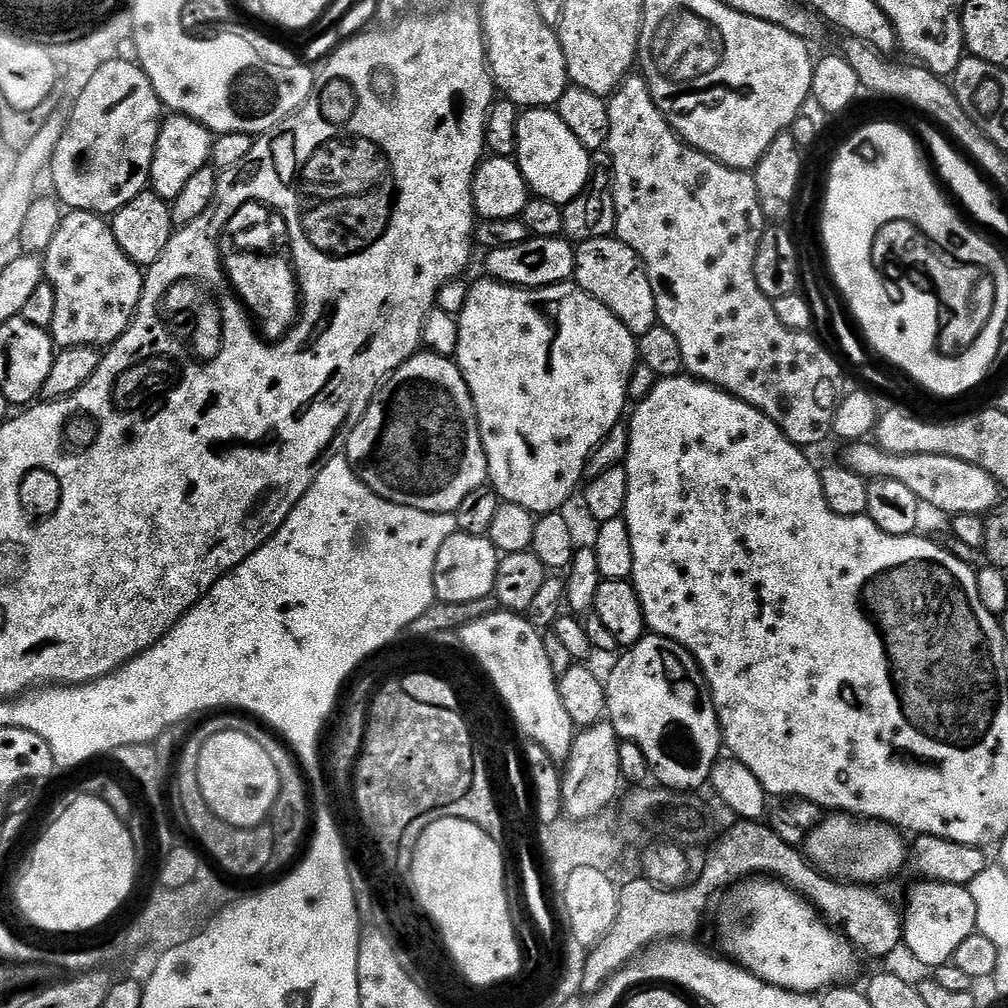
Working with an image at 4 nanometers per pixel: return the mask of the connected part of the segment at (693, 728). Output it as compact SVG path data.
M646 634L639 642L631 645L628 652L606 676L607 719L614 726L621 741L634 742L646 754L650 762L655 783L674 792L695 793L709 783L712 768L722 756L722 737L712 691L696 665L696 659L681 644L665 636Z

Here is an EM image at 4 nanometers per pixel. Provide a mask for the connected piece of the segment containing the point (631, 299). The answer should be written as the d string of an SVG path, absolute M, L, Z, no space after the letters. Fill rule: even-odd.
M603 236L579 241L574 280L583 292L609 308L631 330L633 336L638 338L657 324L656 299L646 266L638 254L634 254L634 250L630 250L630 246L623 244L619 238Z

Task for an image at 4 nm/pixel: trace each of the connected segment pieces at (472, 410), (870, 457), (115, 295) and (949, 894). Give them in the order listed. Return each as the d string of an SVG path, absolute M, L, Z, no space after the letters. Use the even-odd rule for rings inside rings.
M424 350L409 358L401 368L383 381L372 395L367 410L347 433L346 455L352 469L374 494L395 504L427 512L456 513L458 506L474 490L485 487L488 463L480 437L476 407L464 375L455 359Z
M852 442L845 448L848 448L842 457L845 468L854 470L869 482L882 478L894 478L894 482L903 482L920 499L921 505L928 507L929 504L952 516L961 516L964 512L975 516L987 514L1002 499L1002 489L994 477L986 474L986 470L958 458L946 458L938 454L895 456L883 452L872 442Z
M69 211L58 226L54 240L43 253L44 275L47 283L54 286L54 322L50 329L53 340L61 349L74 346L90 346L107 349L136 318L136 307L140 305L144 289L145 273L141 265L135 264L118 246L111 223L95 212Z
M916 882L908 892L908 905L903 905L903 947L929 970L940 968L953 959L962 942L975 935L976 907L974 898L962 884L934 884Z

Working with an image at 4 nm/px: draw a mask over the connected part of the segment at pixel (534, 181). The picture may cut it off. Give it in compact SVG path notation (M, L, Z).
M530 108L521 111L518 122L518 142L514 157L520 165L529 189L539 199L549 200L558 205L570 203L584 187L594 171L592 158L574 138L570 126L552 108Z

